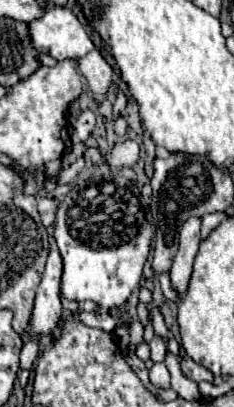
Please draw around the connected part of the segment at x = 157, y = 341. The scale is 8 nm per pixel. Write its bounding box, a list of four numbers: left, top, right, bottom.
[150,336,166,362]

